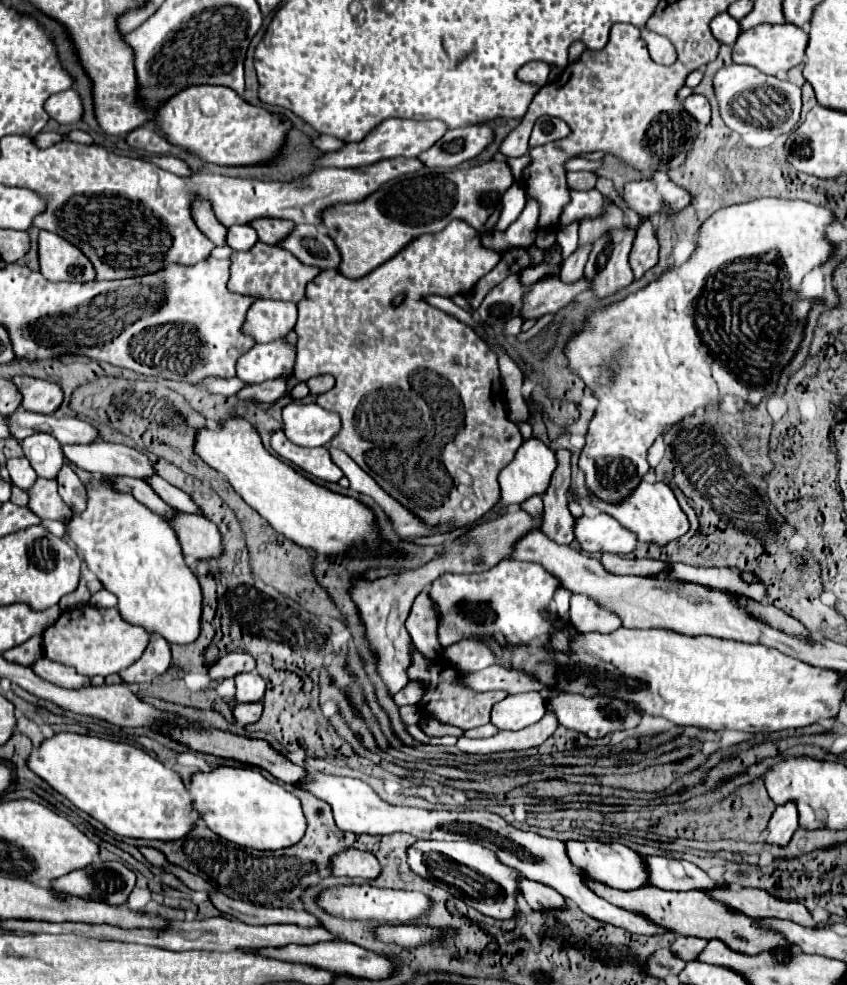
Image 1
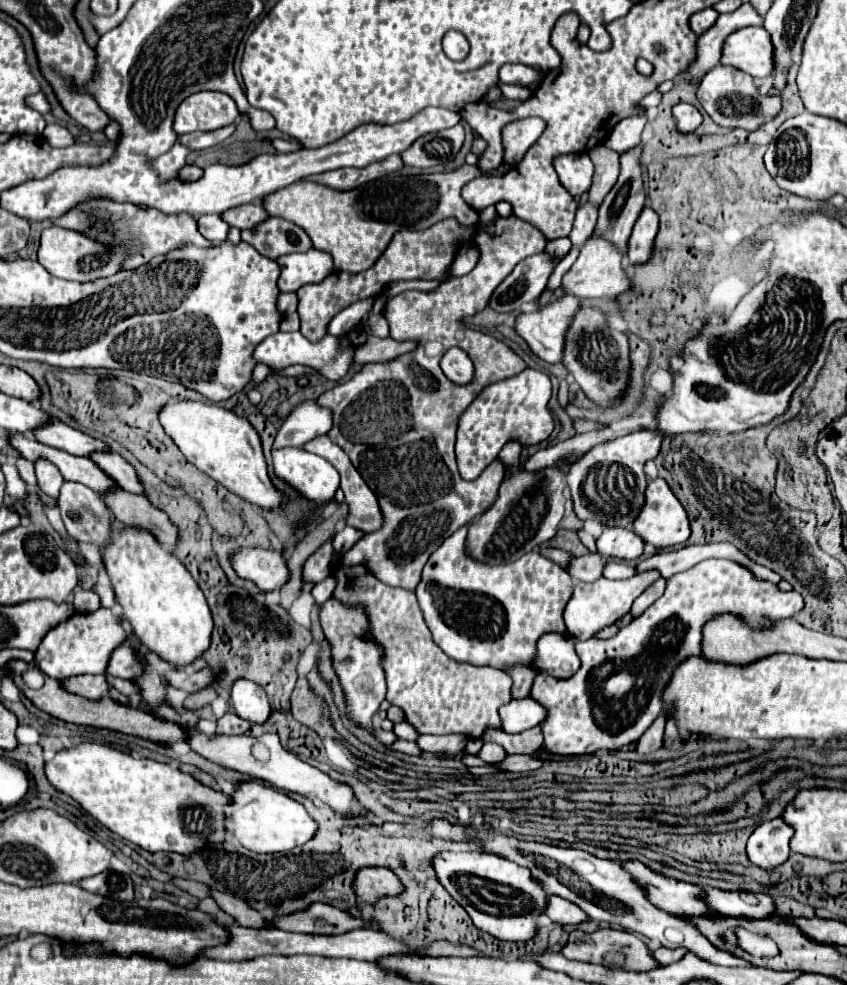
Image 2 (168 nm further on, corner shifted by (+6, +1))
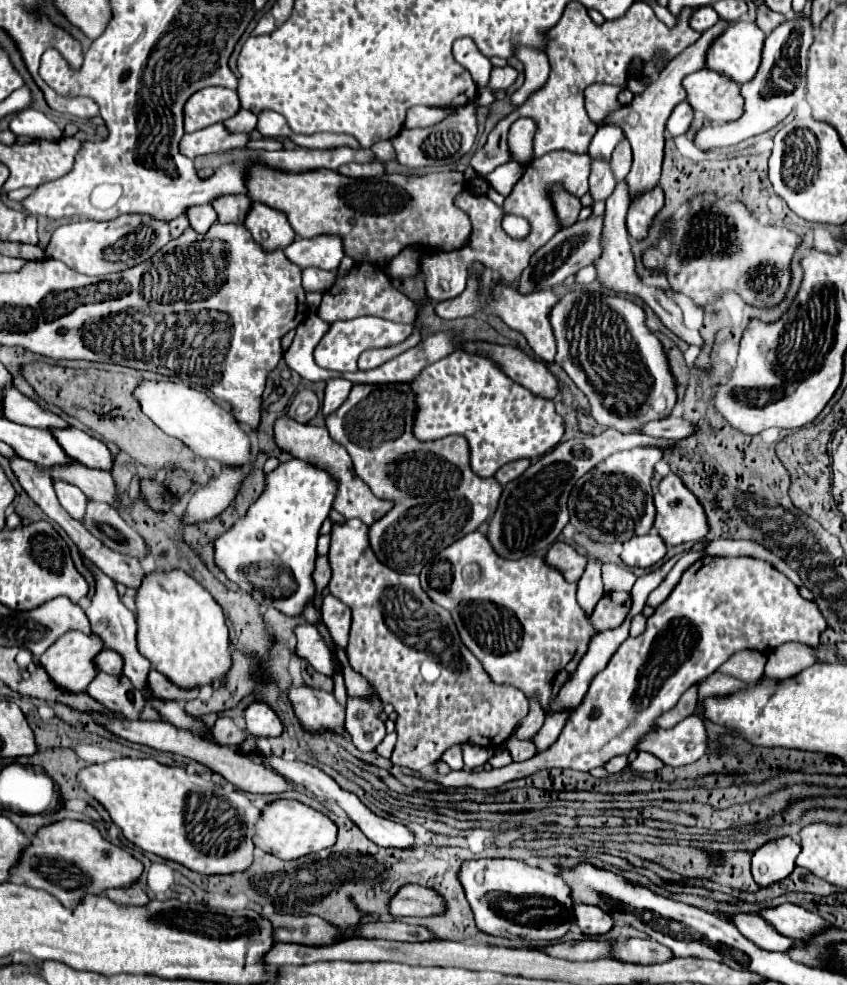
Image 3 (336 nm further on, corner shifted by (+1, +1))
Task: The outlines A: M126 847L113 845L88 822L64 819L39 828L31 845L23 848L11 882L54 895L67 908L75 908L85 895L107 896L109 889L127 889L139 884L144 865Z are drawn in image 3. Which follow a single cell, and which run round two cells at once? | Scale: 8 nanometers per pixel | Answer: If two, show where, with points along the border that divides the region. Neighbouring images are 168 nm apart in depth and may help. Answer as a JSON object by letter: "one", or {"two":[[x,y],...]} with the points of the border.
{"A":"one"}

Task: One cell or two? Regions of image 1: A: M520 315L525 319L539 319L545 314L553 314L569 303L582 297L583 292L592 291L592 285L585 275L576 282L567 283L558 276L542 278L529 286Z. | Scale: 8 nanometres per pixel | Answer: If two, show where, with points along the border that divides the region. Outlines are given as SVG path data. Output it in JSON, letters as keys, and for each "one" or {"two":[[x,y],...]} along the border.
{"A":"one"}

